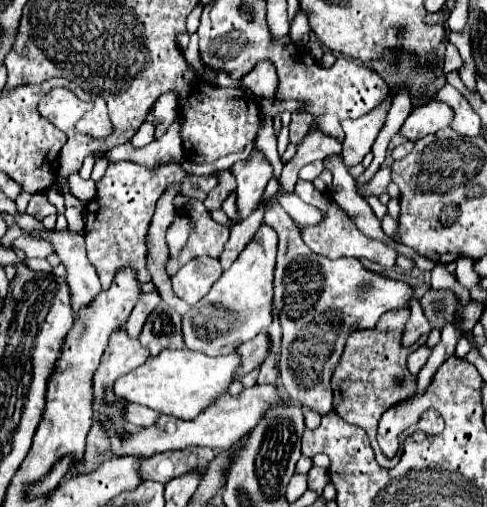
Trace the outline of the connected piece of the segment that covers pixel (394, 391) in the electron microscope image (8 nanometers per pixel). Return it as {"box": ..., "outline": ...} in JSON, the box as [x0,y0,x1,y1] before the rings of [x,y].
{"box":[331,308,427,469],"outline":[[[409,308],[391,310],[379,318],[377,328],[353,332],[347,338],[343,356],[335,368],[333,378],[331,378],[333,392],[335,392],[335,398],[333,398],[335,412],[341,418],[345,418],[349,424],[361,426],[369,434],[371,446],[375,450],[375,459],[381,467],[388,469],[393,468],[399,462],[402,447],[392,458],[385,456],[377,444],[377,422],[385,410],[389,410],[393,404],[407,398],[407,394],[401,394],[401,388],[411,390],[413,382],[415,382],[415,378],[407,372],[407,366],[405,366],[407,356],[417,346],[425,344],[425,340],[427,340],[425,336],[421,336],[413,346],[403,346],[403,330],[405,330],[405,322],[409,320],[409,316],[411,316]]]}

